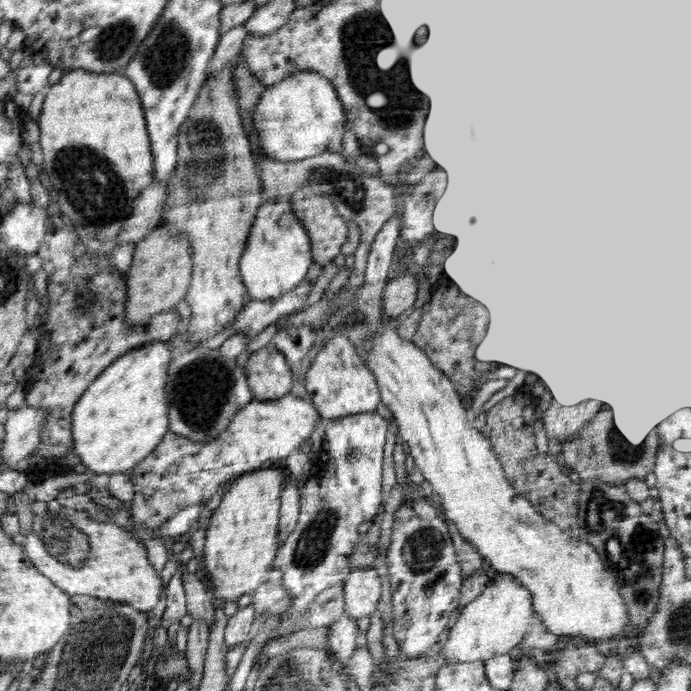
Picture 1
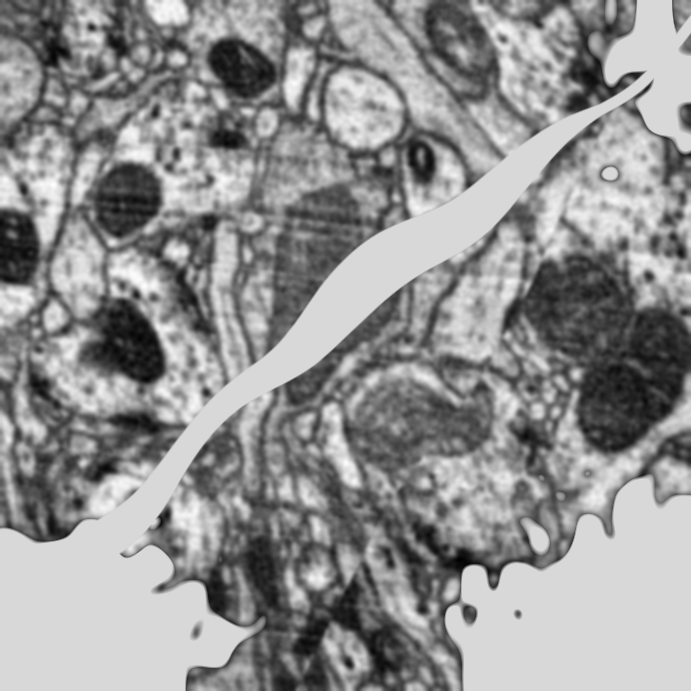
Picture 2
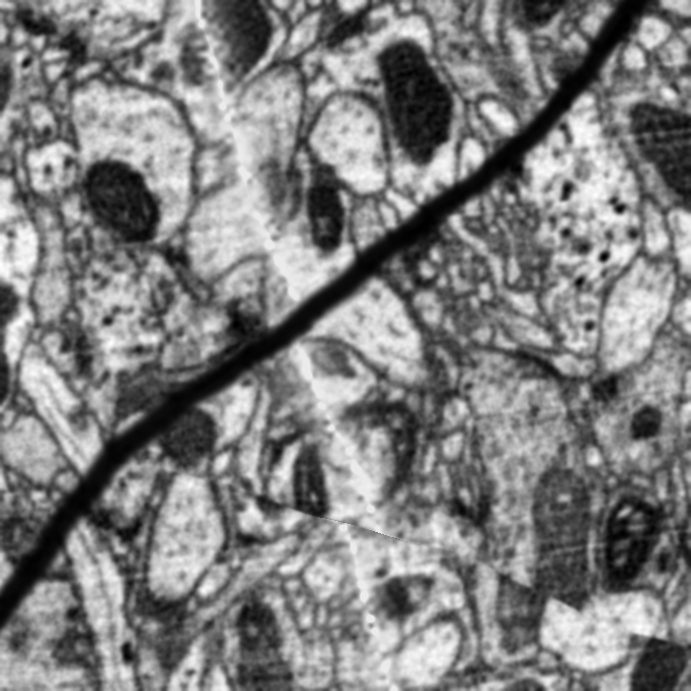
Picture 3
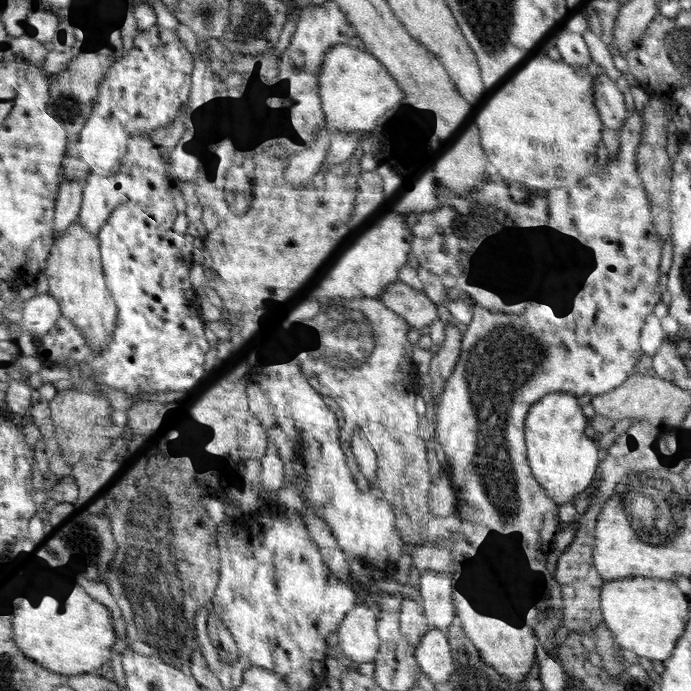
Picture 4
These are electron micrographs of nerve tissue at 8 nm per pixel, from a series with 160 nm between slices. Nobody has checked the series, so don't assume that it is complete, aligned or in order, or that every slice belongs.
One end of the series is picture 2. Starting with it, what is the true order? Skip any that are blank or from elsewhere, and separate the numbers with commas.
2, 4, 3, 1

